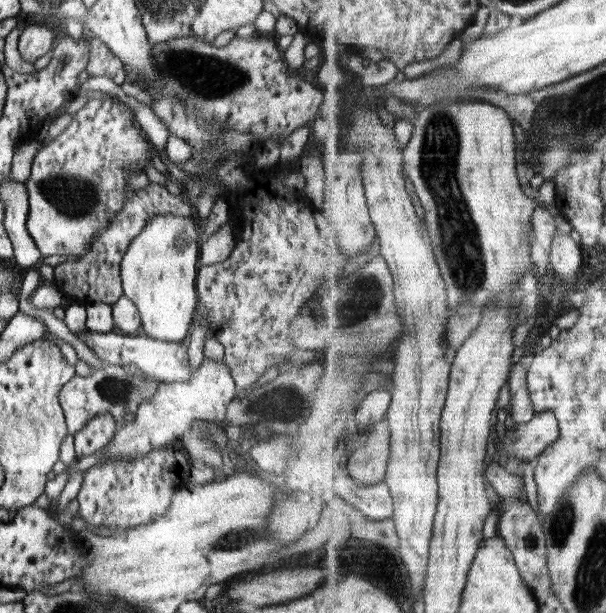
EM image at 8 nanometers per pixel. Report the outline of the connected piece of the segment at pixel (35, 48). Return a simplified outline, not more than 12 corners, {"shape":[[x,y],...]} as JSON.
{"shape":[[46,23],[24,25],[18,52],[32,64],[52,50]]}

